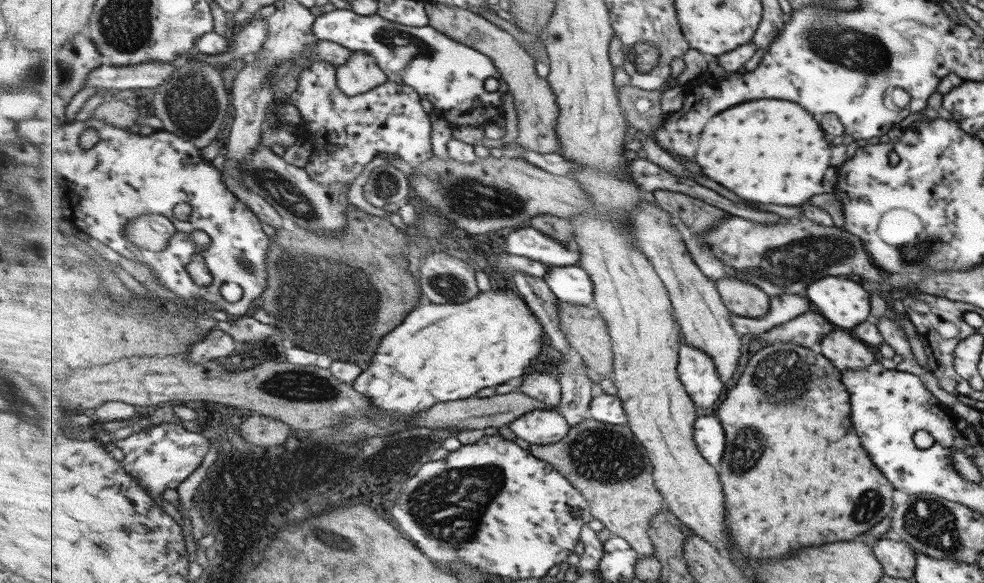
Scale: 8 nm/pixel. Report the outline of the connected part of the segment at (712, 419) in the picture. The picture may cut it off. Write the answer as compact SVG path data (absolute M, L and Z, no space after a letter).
M703 415L698 417L696 425L696 439L706 460L715 467L726 458L728 436L720 417Z

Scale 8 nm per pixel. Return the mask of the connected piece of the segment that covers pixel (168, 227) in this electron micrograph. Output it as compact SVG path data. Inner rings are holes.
M144 213L132 219L124 229L128 240L132 240L140 248L148 248L154 252L166 250L177 232L175 221L158 213Z

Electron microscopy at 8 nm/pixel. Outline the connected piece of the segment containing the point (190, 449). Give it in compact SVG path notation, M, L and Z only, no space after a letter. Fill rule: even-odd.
M177 419L150 426L146 432L137 430L133 435L117 441L117 444L125 453L124 463L129 473L140 480L150 496L160 504L165 492L180 488L180 484L204 464L212 446L204 434L187 430Z

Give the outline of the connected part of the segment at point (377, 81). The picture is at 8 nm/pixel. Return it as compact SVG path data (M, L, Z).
M356 51L352 61L338 68L338 81L346 94L360 96L387 84L389 77L373 57Z

